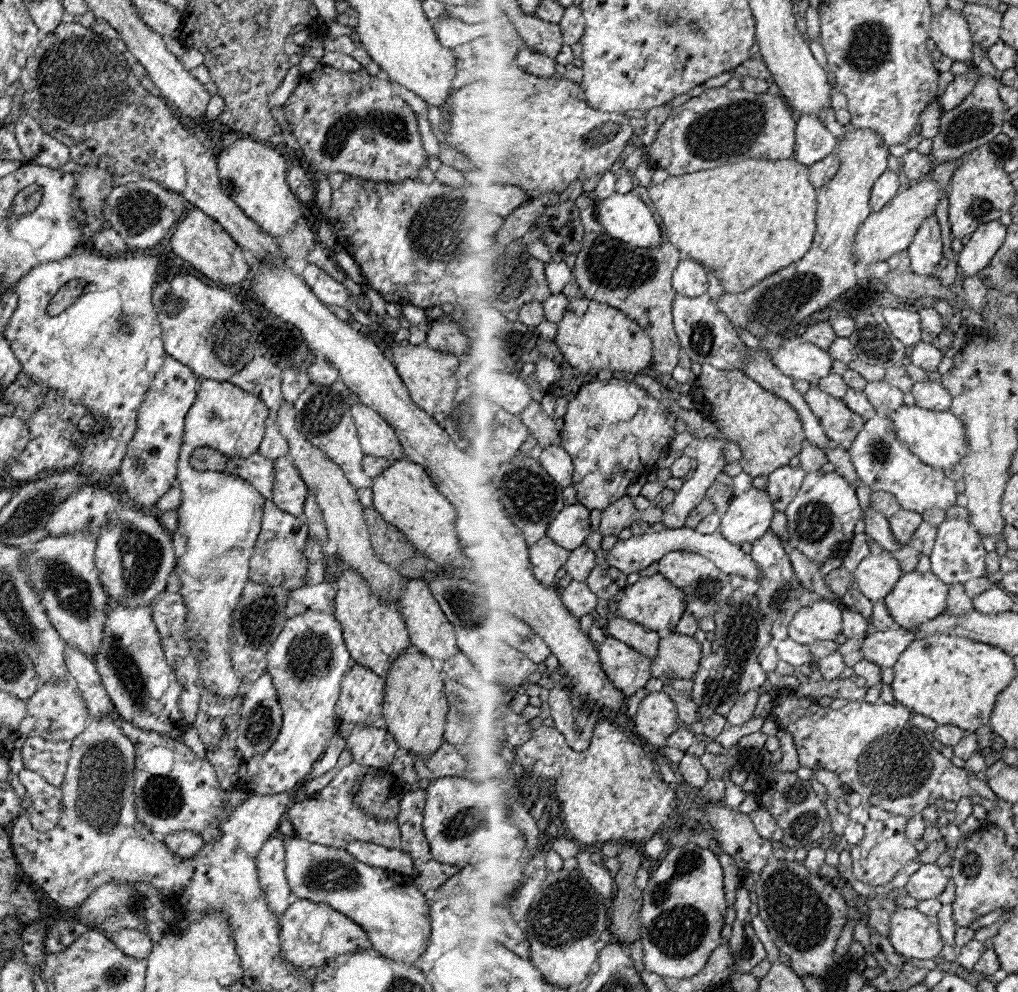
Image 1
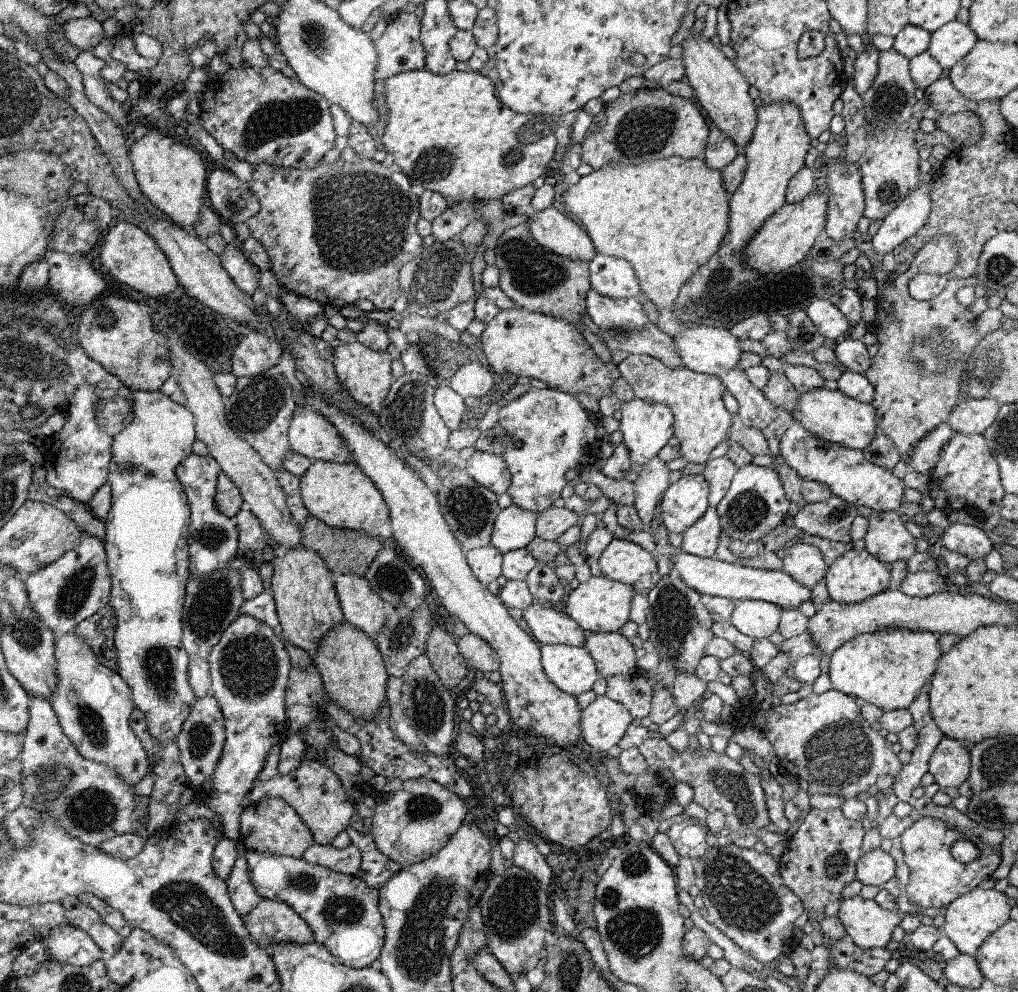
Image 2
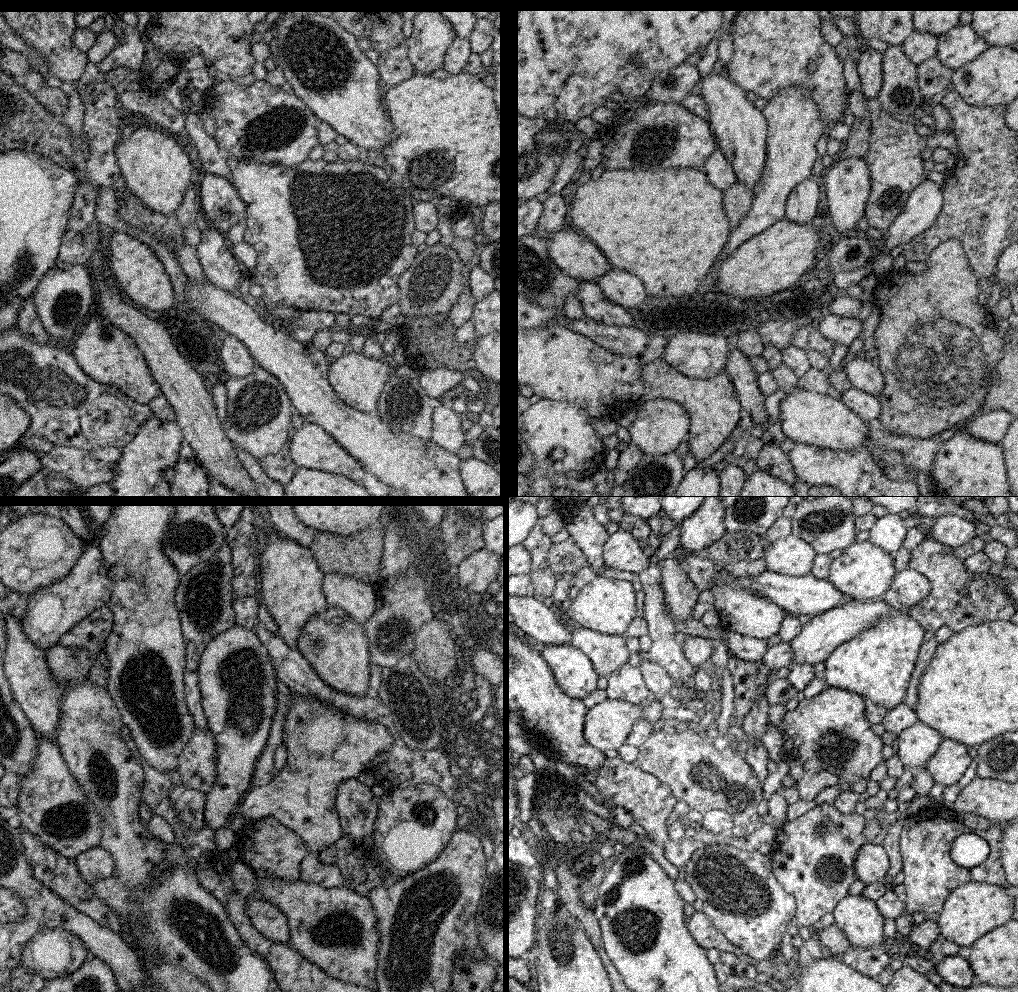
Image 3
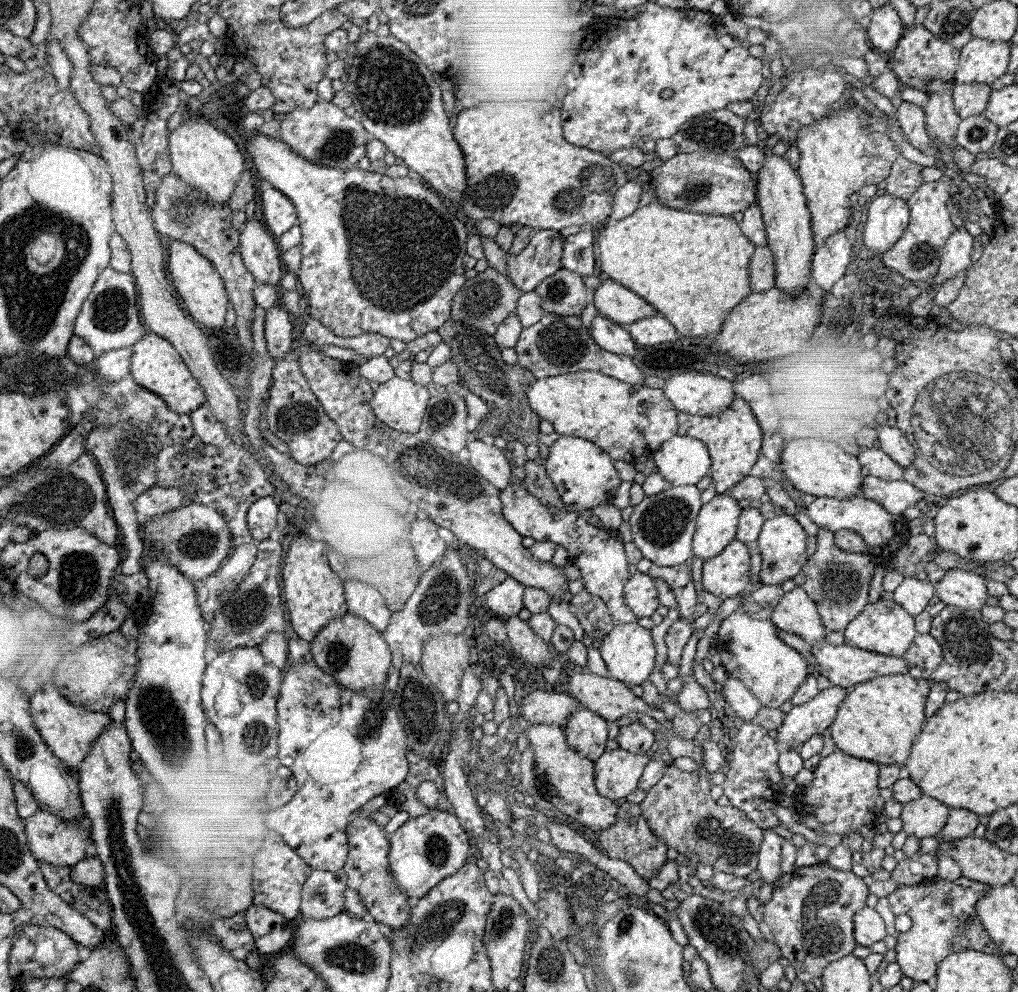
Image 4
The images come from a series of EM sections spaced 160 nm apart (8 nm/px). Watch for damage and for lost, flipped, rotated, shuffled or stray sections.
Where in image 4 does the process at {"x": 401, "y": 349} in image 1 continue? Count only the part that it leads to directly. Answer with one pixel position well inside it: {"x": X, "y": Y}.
{"x": 402, "y": 404}

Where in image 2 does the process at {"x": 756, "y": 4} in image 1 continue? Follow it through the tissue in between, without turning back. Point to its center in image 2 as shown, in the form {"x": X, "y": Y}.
{"x": 722, "y": 90}

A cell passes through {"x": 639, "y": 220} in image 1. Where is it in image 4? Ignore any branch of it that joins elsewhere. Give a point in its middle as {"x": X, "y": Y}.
{"x": 613, "y": 301}

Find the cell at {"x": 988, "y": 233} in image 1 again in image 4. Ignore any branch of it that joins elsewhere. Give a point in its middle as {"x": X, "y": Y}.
{"x": 957, "y": 257}

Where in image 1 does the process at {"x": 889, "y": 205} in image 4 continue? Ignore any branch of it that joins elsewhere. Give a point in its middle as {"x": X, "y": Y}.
{"x": 925, "y": 252}

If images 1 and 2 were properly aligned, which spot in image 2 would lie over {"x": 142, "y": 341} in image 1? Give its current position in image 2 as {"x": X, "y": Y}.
{"x": 68, "y": 353}

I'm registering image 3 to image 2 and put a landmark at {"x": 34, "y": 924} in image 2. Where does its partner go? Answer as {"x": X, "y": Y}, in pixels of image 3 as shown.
{"x": 28, "y": 933}

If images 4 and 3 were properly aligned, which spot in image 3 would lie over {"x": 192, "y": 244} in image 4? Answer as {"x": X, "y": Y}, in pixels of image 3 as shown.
{"x": 141, "y": 234}

